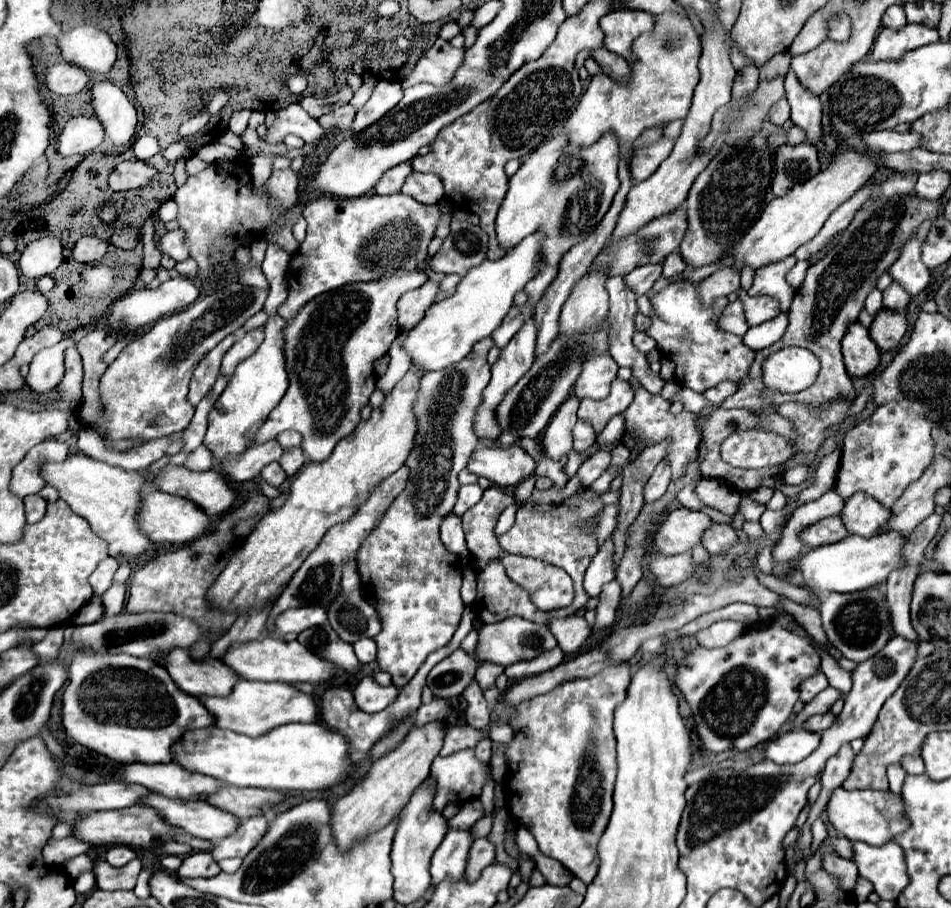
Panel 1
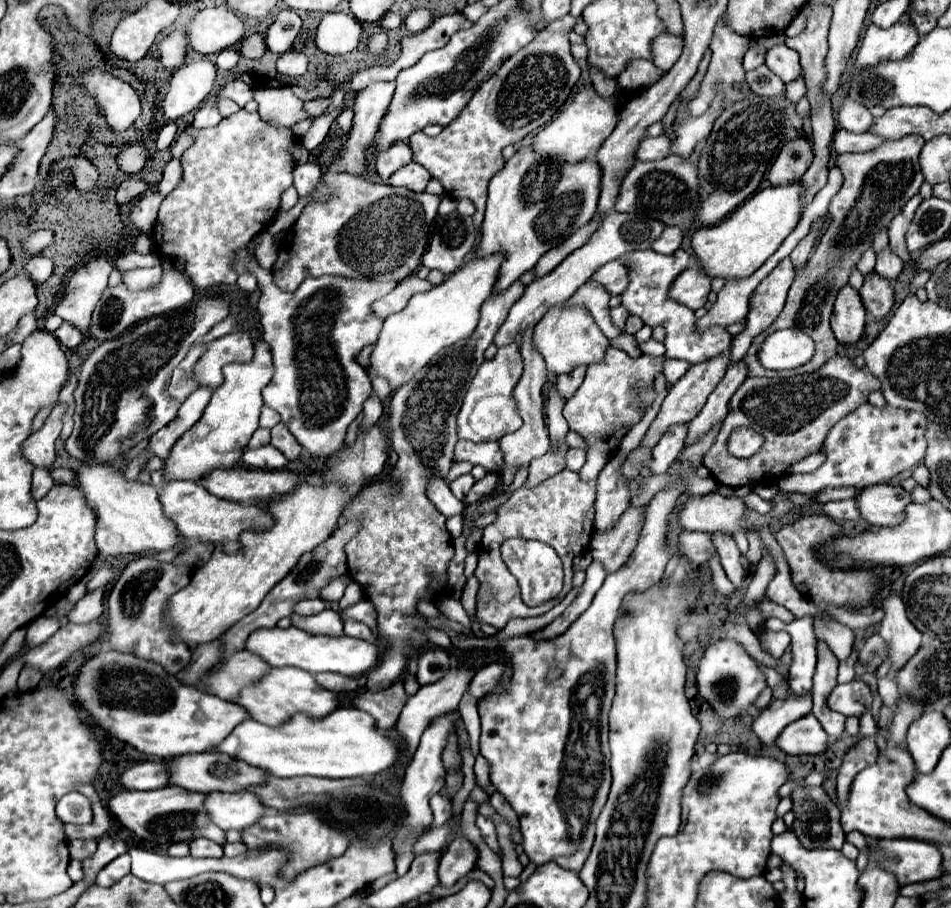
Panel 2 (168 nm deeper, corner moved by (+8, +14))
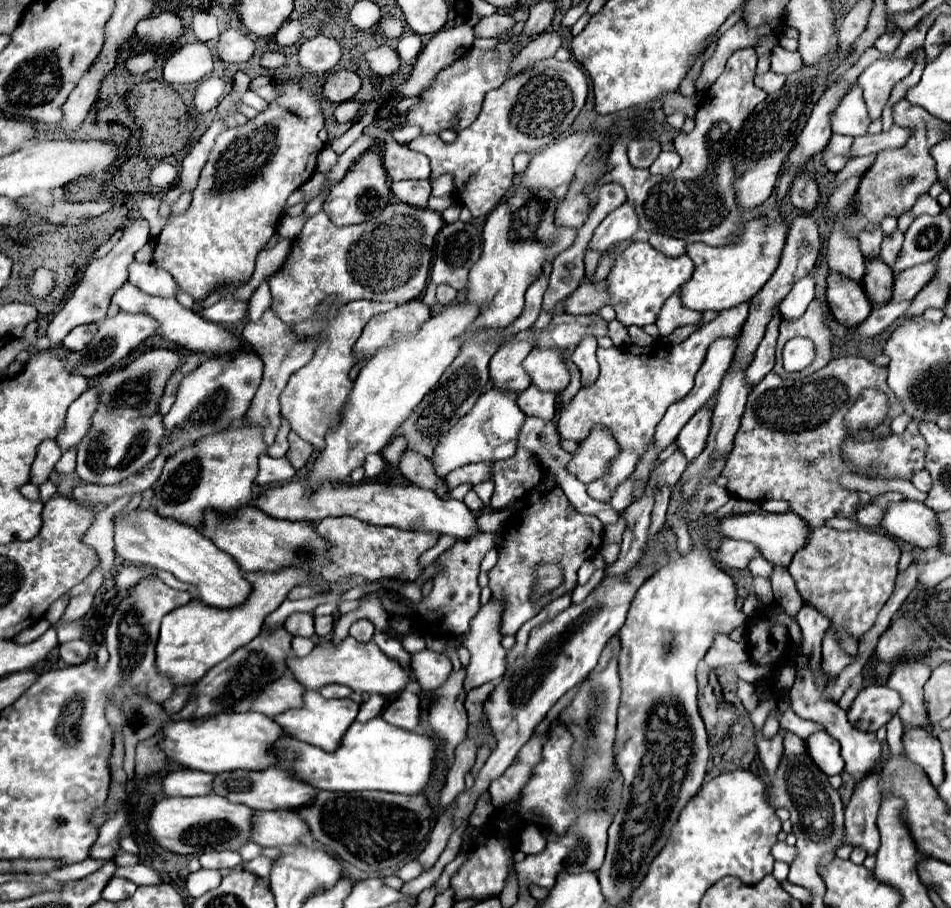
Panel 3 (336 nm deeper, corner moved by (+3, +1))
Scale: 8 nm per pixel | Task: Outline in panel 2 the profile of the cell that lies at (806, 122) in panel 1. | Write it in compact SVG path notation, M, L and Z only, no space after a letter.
M785 43L775 45L767 51L765 65L783 79L783 83L791 83L793 79L799 77L801 65L799 65L799 53L789 49Z

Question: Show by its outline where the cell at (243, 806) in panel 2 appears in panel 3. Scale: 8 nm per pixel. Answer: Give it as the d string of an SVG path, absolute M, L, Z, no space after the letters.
M256 810L250 820L250 840L260 846L294 846L306 832L308 826L294 810Z

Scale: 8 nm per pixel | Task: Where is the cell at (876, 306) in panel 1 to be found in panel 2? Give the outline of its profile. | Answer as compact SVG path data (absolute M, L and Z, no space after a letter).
M873 247L867 249L867 253L863 253L863 257L861 257L859 263L857 263L857 269L859 269L863 275L867 275L867 273L871 273L871 271L875 269L875 249L873 249Z

